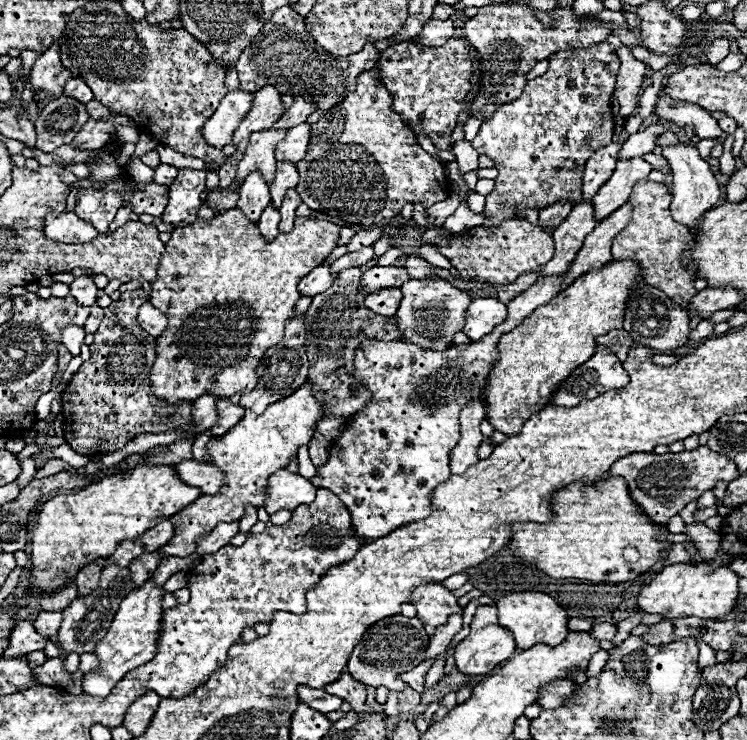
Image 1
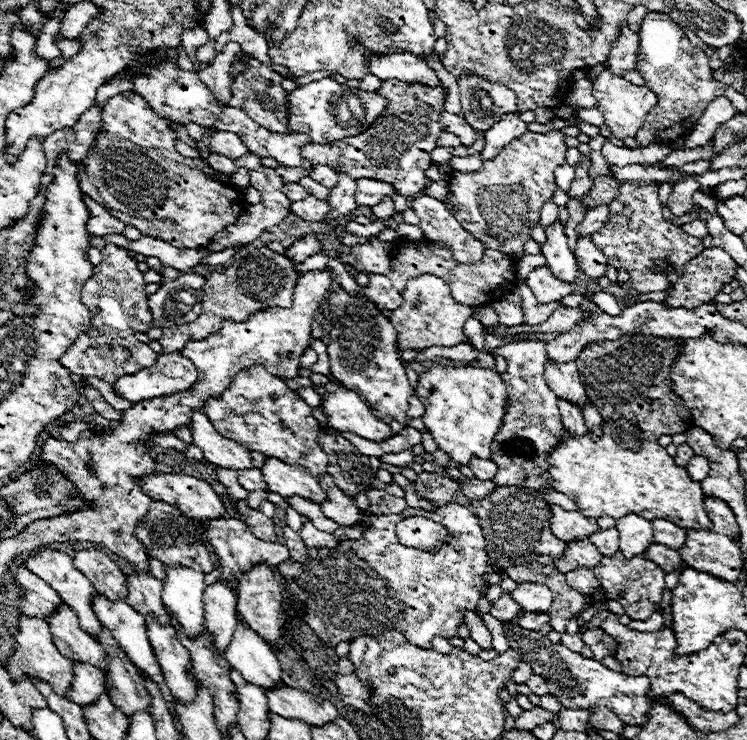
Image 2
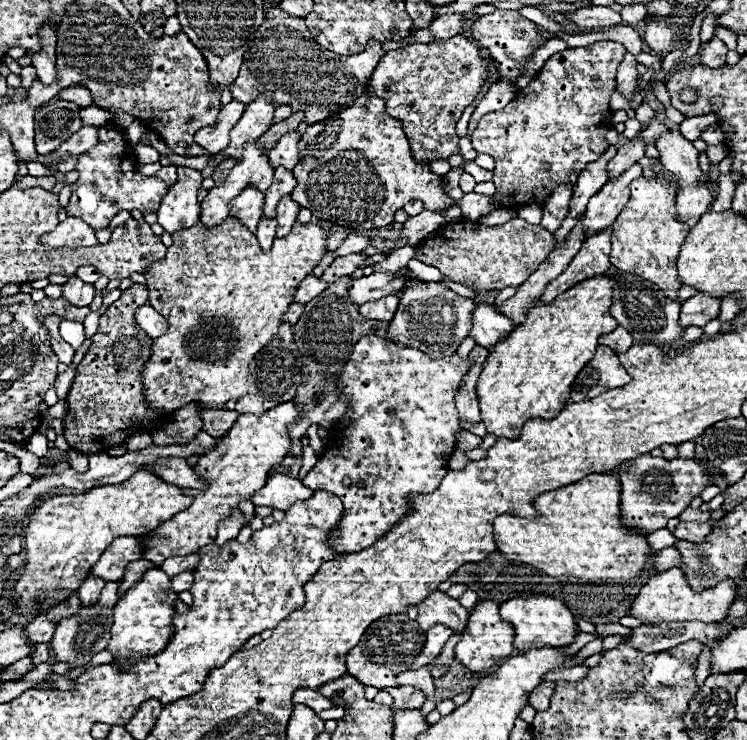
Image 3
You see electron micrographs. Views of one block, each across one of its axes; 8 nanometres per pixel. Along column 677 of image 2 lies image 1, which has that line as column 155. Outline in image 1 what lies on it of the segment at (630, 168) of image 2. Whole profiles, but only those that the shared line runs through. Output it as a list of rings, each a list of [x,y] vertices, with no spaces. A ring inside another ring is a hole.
[[[160,164],[156,170],[154,170],[154,182],[156,184],[172,184],[172,180],[176,178],[176,168],[170,166],[170,164]]]

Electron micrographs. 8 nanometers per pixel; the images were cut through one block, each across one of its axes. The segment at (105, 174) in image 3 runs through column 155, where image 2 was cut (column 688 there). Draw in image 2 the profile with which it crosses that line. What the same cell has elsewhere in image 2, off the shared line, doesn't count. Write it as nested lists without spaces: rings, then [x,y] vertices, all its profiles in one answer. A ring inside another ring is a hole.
[[[694,176],[684,178],[684,180],[680,180],[678,184],[674,184],[672,194],[670,194],[670,198],[668,198],[668,208],[670,208],[670,212],[672,212],[674,216],[686,214],[686,212],[692,210],[692,206],[694,206],[694,202],[692,202],[694,192],[710,194],[716,202],[726,200],[726,198],[716,198],[716,196],[714,196],[714,190],[716,190],[716,188],[704,188],[702,184],[698,184],[698,180],[696,180]]]

